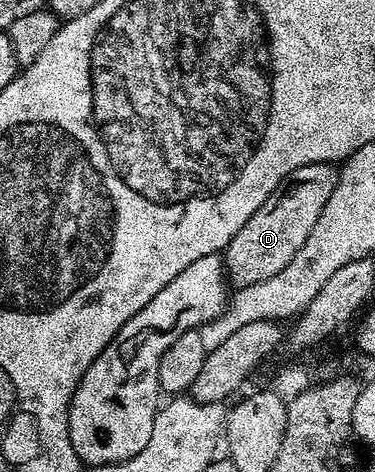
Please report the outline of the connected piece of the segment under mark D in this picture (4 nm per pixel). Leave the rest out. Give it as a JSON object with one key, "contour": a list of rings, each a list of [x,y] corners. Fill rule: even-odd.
{"contour":[[[331,163],[303,165],[295,169],[283,180],[251,213],[251,221],[235,233],[235,237],[225,246],[223,266],[228,282],[234,288],[255,285],[259,281],[267,281],[267,277],[275,277],[299,249],[303,249],[303,241],[315,229],[315,221],[319,221],[319,213],[323,205],[327,205],[327,197],[331,197],[331,189],[337,184],[338,168]]]}

